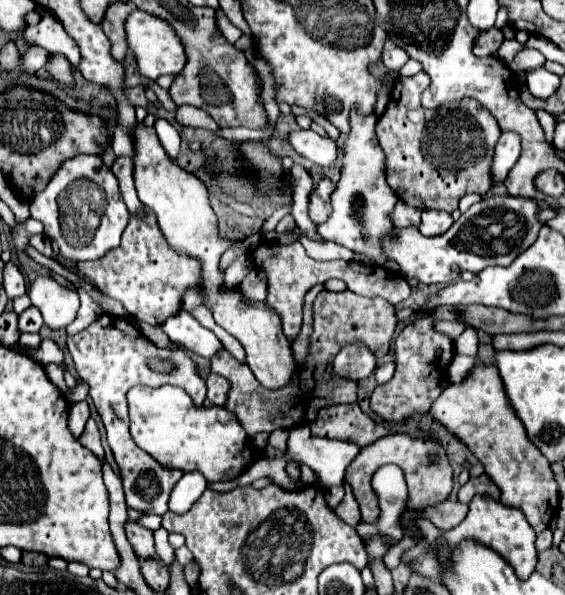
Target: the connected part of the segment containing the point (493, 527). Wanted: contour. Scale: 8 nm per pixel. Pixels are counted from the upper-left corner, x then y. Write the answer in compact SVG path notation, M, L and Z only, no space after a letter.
M476 495L470 503L470 511L468 511L466 519L458 527L444 533L444 539L448 543L460 543L466 537L472 537L472 539L488 545L496 553L500 553L514 567L514 571L520 579L528 579L536 567L536 547L534 547L536 533L532 531L524 513L516 507L502 505L500 501L492 499L490 495Z

